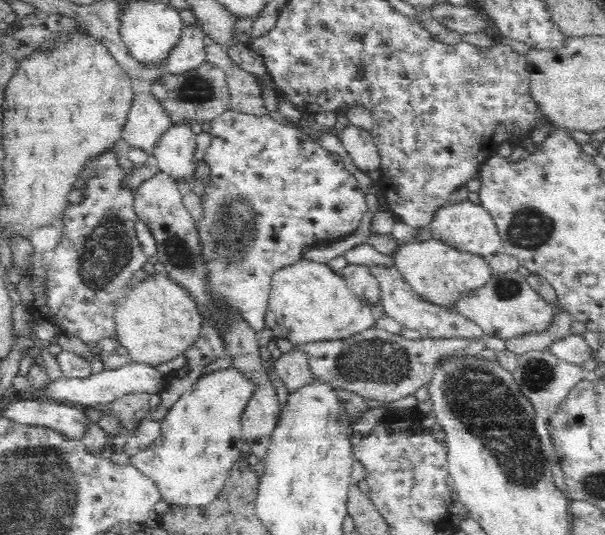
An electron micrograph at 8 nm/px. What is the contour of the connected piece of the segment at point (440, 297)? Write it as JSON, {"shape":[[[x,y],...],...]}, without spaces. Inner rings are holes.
{"shape":[[[433,238],[429,241],[412,240],[399,244],[393,265],[397,267],[403,282],[417,299],[457,314],[463,297],[485,288],[492,277],[492,270],[483,258],[459,253],[453,247]]]}

